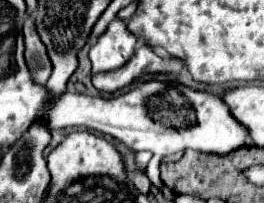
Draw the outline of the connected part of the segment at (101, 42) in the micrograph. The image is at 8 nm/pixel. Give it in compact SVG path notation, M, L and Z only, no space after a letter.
M114 19L106 31L98 37L98 43L90 49L90 61L92 61L92 73L100 71L112 71L124 65L132 53L136 51L138 39L134 33L128 31L126 21Z

